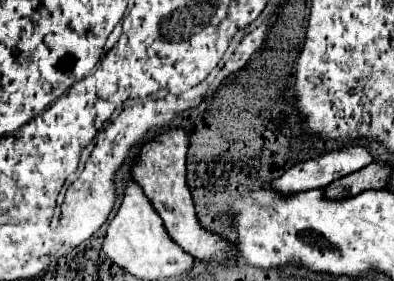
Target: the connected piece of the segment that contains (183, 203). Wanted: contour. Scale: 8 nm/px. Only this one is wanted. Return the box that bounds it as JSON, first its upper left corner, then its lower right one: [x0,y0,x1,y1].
[130,127,236,261]

